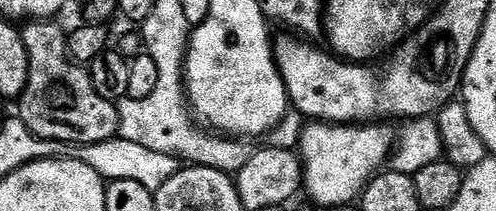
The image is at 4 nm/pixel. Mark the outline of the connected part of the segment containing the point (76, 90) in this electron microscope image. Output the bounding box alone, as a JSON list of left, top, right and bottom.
[18,21,113,145]

